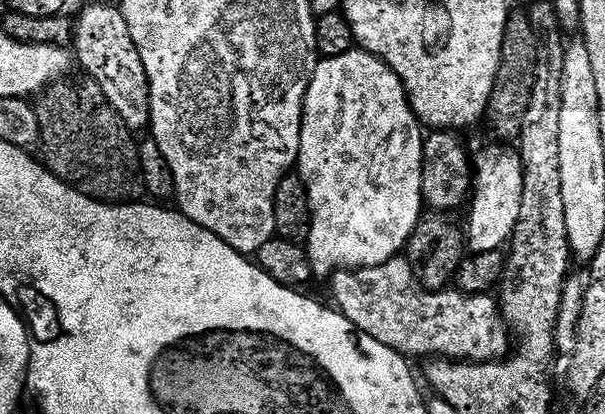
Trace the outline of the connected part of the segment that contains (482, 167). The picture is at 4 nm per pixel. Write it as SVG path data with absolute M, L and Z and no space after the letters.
M491 142L488 148L483 148L479 153L474 153L473 156L473 195L469 200L469 208L471 204L471 225L466 225L465 228L465 240L469 245L470 251L472 253L476 252L494 252L496 250L502 249L504 245L508 243L511 239L511 233L515 231L517 226L517 218L521 214L521 194L523 193L523 158L518 151L510 152L510 147L504 146L499 142Z

